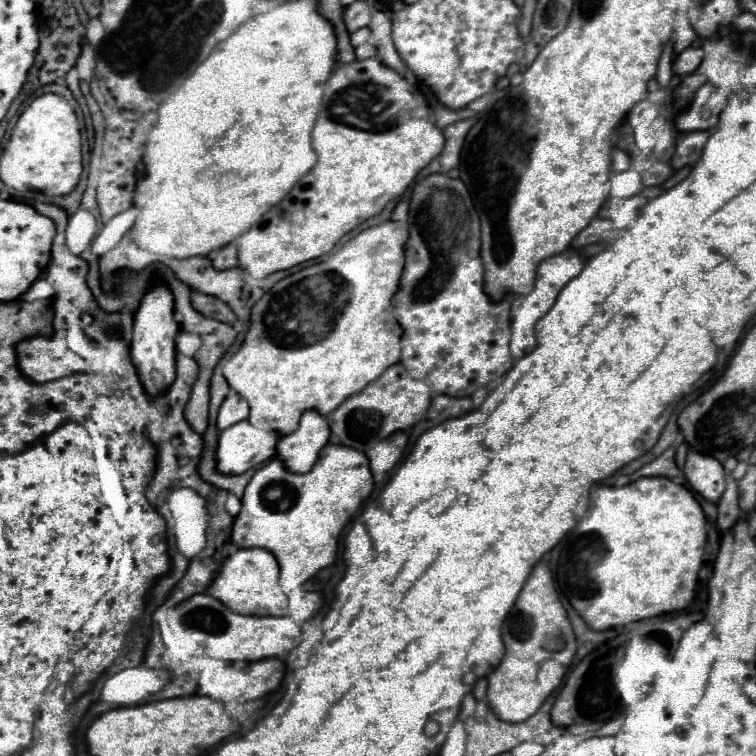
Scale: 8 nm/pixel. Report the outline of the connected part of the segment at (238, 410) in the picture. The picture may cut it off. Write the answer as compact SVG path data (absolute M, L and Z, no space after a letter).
M228 392L228 396L224 398L220 410L218 410L218 420L216 426L218 430L224 430L240 420L248 418L248 404L244 398L240 398L236 392Z

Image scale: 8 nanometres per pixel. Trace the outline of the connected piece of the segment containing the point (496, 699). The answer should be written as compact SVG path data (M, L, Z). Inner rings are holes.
M538 562L534 566L522 592L518 594L518 600L502 626L502 640L506 654L498 668L488 674L486 704L504 722L524 722L542 706L549 697L546 694L552 694L560 686L576 654L574 632L546 562Z

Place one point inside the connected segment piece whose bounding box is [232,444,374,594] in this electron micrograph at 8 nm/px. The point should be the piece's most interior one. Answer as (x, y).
(298, 517)

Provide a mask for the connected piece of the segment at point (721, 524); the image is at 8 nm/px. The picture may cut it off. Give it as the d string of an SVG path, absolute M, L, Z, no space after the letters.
M726 476L726 492L722 494L720 502L718 502L718 528L720 532L728 532L732 528L732 524L736 524L736 520L740 520L740 506L738 506L738 486L736 480L732 476Z

